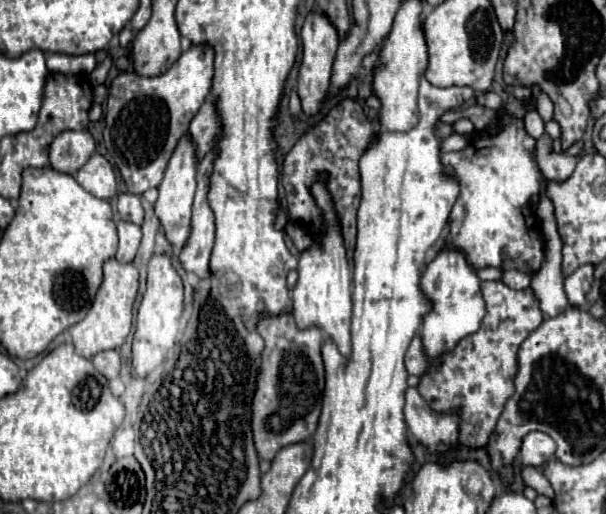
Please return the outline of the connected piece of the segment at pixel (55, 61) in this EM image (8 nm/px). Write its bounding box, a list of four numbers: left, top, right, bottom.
[47,53,97,75]

